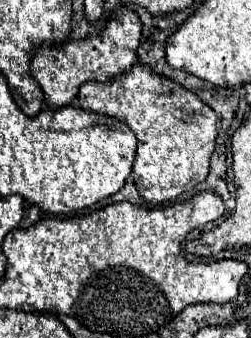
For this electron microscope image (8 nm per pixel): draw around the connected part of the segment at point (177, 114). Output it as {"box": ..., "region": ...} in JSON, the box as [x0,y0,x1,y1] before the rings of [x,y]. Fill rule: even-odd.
{"box":[77,63,217,203],"region":[[[137,63],[127,75],[119,75],[111,83],[83,83],[77,105],[83,111],[113,117],[135,133],[137,157],[133,163],[133,181],[147,203],[169,203],[207,179],[217,137],[215,111],[171,79],[151,73],[149,67]]]}

